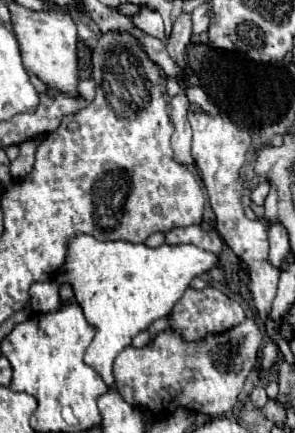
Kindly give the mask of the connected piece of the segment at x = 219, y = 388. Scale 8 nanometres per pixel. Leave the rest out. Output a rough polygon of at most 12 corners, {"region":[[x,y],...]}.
{"region":[[253,319],[165,329],[115,357],[127,403],[223,417],[257,363]]}

